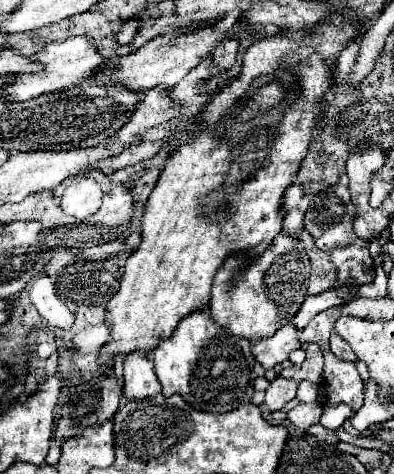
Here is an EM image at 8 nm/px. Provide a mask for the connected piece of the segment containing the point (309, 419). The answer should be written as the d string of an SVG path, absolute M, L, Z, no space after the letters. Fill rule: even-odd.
M314 401L314 403L300 403L292 411L288 411L288 419L296 427L300 427L304 431L308 431L312 425L316 425L320 421L320 415L322 415L322 405L318 401Z

